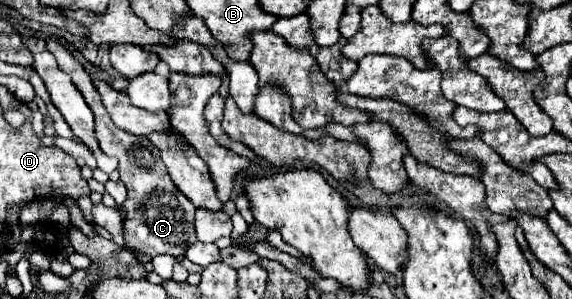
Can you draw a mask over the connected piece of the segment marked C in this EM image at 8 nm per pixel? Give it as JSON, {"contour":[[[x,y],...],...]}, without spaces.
{"contour":[[[47,40],[47,50],[55,54],[59,68],[61,68],[63,72],[67,72],[67,74],[73,78],[73,84],[79,88],[79,92],[83,94],[85,102],[87,102],[89,108],[93,110],[93,114],[95,114],[95,138],[97,138],[101,150],[103,150],[107,156],[115,156],[115,158],[119,160],[119,168],[117,168],[117,170],[119,170],[121,180],[123,180],[123,184],[127,186],[127,192],[129,192],[129,196],[127,196],[127,200],[125,200],[125,204],[123,204],[123,206],[127,208],[127,220],[123,222],[123,240],[125,240],[125,246],[127,246],[131,252],[147,254],[147,256],[155,256],[155,254],[171,254],[171,256],[175,256],[175,258],[183,256],[187,244],[191,244],[191,242],[197,240],[197,236],[195,236],[195,226],[193,226],[195,206],[191,206],[191,202],[187,202],[187,198],[185,198],[183,194],[179,194],[179,188],[177,188],[177,186],[171,182],[171,178],[167,176],[167,170],[165,170],[165,166],[163,166],[163,162],[161,162],[161,158],[159,158],[159,150],[157,150],[147,138],[139,138],[139,136],[133,136],[131,132],[119,130],[119,128],[111,122],[107,110],[105,110],[105,106],[103,106],[101,98],[99,98],[99,92],[95,90],[95,86],[93,86],[93,82],[91,82],[91,78],[89,78],[89,74],[83,70],[83,66],[71,56],[71,52],[69,52],[61,42],[57,42],[57,40]]]}

